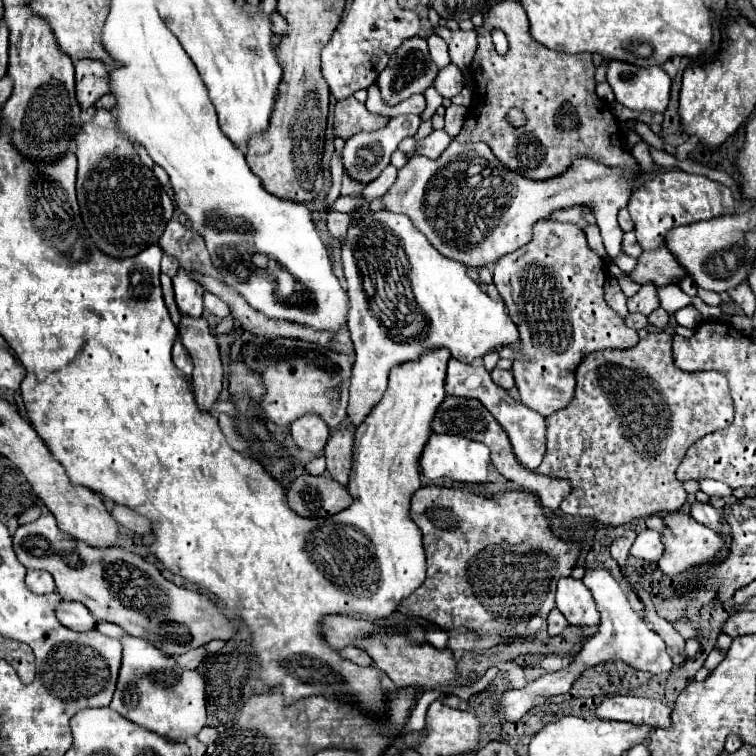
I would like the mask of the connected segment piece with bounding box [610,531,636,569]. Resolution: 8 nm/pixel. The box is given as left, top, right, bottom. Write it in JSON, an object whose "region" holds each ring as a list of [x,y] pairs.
{"region":[[[626,531],[626,533],[624,533],[622,537],[618,537],[618,539],[612,543],[612,547],[610,547],[612,559],[620,565],[620,569],[626,569],[626,559],[628,559],[628,555],[630,555],[630,547],[632,547],[634,539],[636,539],[636,533],[634,533],[634,531]]]}

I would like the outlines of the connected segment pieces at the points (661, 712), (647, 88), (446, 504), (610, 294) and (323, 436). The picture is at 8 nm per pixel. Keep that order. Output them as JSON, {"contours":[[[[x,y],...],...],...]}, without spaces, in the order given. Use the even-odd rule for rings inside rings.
{"contours":[[[[634,695],[606,697],[596,709],[596,715],[600,719],[626,721],[632,725],[652,725],[654,729],[668,727],[670,713],[672,713],[672,707],[666,705],[664,701],[644,699]]],[[[608,61],[608,83],[616,101],[638,113],[662,113],[670,101],[670,77],[662,67],[634,67],[622,61]]],[[[424,485],[412,495],[410,515],[422,531],[428,575],[426,581],[398,605],[402,615],[432,621],[442,629],[474,629],[478,635],[520,631],[532,637],[538,629],[544,629],[546,615],[556,607],[556,583],[560,577],[572,573],[580,547],[562,541],[552,533],[542,507],[532,493],[506,491],[486,497],[464,489]],[[532,617],[540,617],[542,625],[534,625],[530,621]]],[[[610,277],[604,285],[604,291],[606,291],[606,303],[620,315],[620,317],[628,317],[628,309],[626,309],[626,295],[622,293],[618,281],[614,277]]],[[[304,415],[290,425],[290,433],[300,449],[318,455],[320,449],[324,449],[330,431],[318,415]]]]}

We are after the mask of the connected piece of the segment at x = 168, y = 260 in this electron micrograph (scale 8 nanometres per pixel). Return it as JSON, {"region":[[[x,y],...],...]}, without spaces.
{"region":[[[164,253],[164,255],[162,255],[162,273],[174,277],[176,271],[178,271],[178,261],[176,261],[176,257]]]}

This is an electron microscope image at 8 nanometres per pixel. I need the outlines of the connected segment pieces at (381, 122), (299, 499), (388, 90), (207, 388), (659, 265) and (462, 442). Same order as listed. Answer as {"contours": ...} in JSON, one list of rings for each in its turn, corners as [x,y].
{"contours":[[[[348,97],[336,103],[334,109],[334,137],[342,137],[344,141],[362,131],[378,131],[386,127],[390,119],[382,115],[372,115],[364,103]]],[[[300,475],[286,491],[288,505],[302,517],[328,517],[352,505],[352,495],[344,485],[328,475]]],[[[412,37],[402,41],[402,45],[392,53],[392,61],[378,77],[378,87],[382,97],[396,105],[414,93],[424,93],[424,89],[434,81],[436,67],[428,55],[428,45],[424,37]]],[[[182,315],[182,321],[178,325],[178,333],[180,333],[182,345],[188,349],[190,357],[194,361],[192,383],[194,383],[196,403],[200,405],[202,411],[210,411],[210,407],[214,405],[214,401],[218,399],[218,395],[222,391],[222,361],[220,361],[216,335],[204,317],[188,317],[188,315]]],[[[660,247],[656,251],[644,251],[640,255],[630,279],[640,285],[646,281],[652,281],[656,285],[672,285],[686,275],[686,269],[676,261],[676,257],[666,247]]],[[[432,433],[424,453],[420,457],[420,467],[424,471],[424,475],[428,479],[440,479],[440,477],[448,477],[452,481],[460,481],[460,483],[474,483],[474,485],[488,485],[490,481],[490,449],[484,443],[472,441],[472,439],[464,439],[464,437],[456,437],[456,435],[436,435]]]]}

